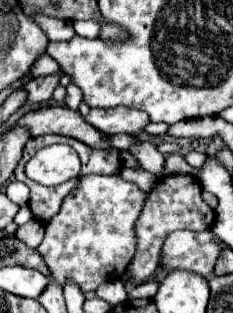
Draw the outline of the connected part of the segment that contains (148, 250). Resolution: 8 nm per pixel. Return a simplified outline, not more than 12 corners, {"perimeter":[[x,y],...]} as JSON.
{"perimeter":[[166,175],[136,223],[128,265],[142,283],[162,261],[164,239],[216,221],[194,175]]}

